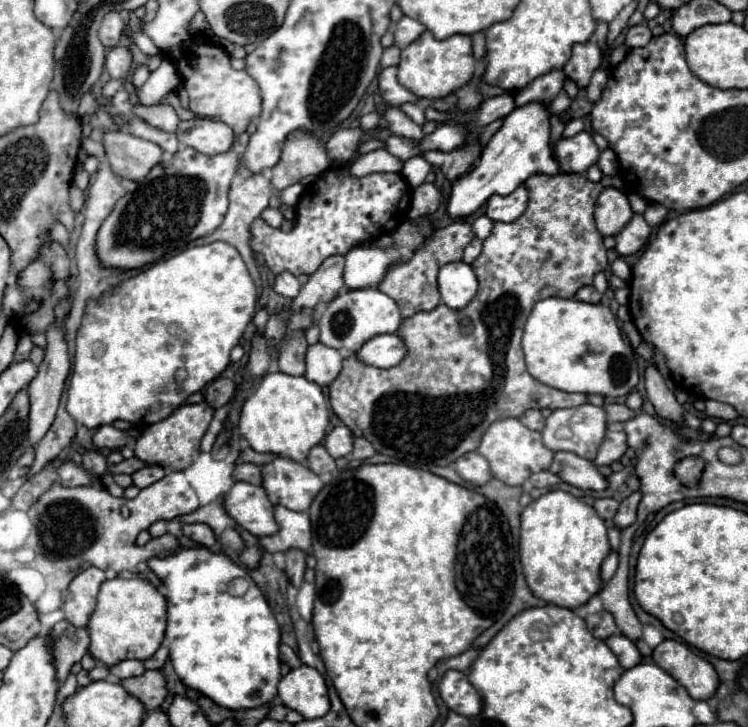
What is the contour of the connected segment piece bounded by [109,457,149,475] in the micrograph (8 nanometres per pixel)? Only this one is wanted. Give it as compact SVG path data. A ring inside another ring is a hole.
M131 457L131 459L125 459L125 461L121 461L119 465L113 465L111 469L109 469L109 473L135 473L137 469L143 469L145 465L149 465L149 463L145 463L145 461L141 461L141 459L137 459L137 457Z

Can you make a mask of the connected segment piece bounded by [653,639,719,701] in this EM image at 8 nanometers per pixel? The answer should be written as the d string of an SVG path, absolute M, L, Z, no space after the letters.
M665 639L653 649L653 661L677 679L695 701L707 701L717 693L719 677L715 667L695 655L685 643Z

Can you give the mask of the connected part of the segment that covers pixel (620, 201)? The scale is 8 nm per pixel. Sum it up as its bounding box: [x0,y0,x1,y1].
[595,187,633,235]

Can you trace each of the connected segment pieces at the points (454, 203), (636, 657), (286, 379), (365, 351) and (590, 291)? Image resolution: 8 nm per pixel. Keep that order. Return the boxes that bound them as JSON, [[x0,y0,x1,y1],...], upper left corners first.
[[447,101,559,217],[605,635,641,669],[239,371,329,463],[355,335,407,369],[575,287,601,303]]

